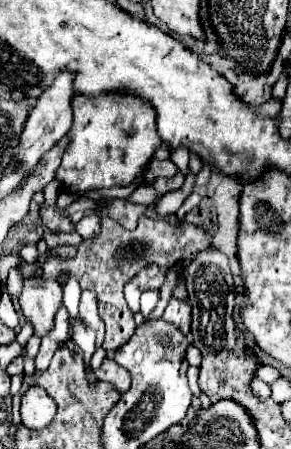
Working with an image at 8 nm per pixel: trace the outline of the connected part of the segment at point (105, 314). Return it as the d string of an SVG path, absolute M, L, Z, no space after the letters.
M102 216L100 224L100 234L94 238L86 238L80 242L76 248L74 258L60 258L60 256L50 256L42 264L42 278L58 280L64 272L68 278L76 278L82 288L92 288L98 294L98 310L100 318L106 324L106 338L104 338L104 350L116 350L122 344L130 340L130 336L136 330L134 324L134 314L128 308L124 300L124 284L130 282L144 266L148 264L158 264L160 268L170 268L178 260L192 260L200 250L208 248L212 238L198 226L192 226L188 222L178 222L170 224L164 218L150 218L150 216L140 216L138 226L134 230L124 228L120 222L116 222L110 216Z

